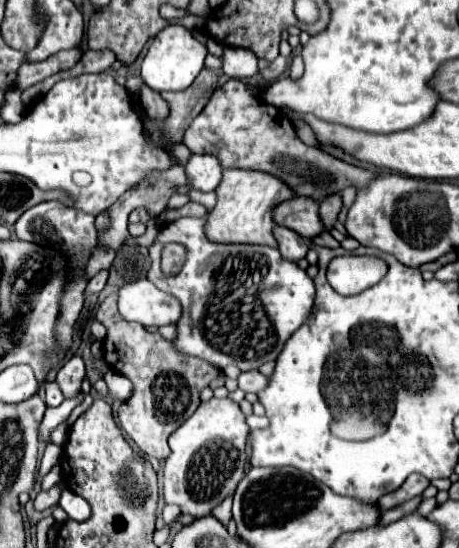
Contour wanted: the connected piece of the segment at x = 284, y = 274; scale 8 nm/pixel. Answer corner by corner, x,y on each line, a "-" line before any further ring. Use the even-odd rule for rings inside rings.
181,217
165,227
161,227
153,245
149,247
151,269
147,279
159,287
161,291
175,293
175,297
183,305
183,317
177,323
179,337
173,341
175,349
185,355
193,355
213,363
217,369
225,369
227,365
237,365
241,371
251,371
261,367
265,361
273,361
285,341
295,333
297,327
305,323
313,309
315,301
315,285
313,279
293,261
285,261
279,249
263,247
263,245
217,245
211,243
203,233
205,219
197,217
-
165,243
183,243
187,247
187,259
177,277
165,277
161,273
161,249

